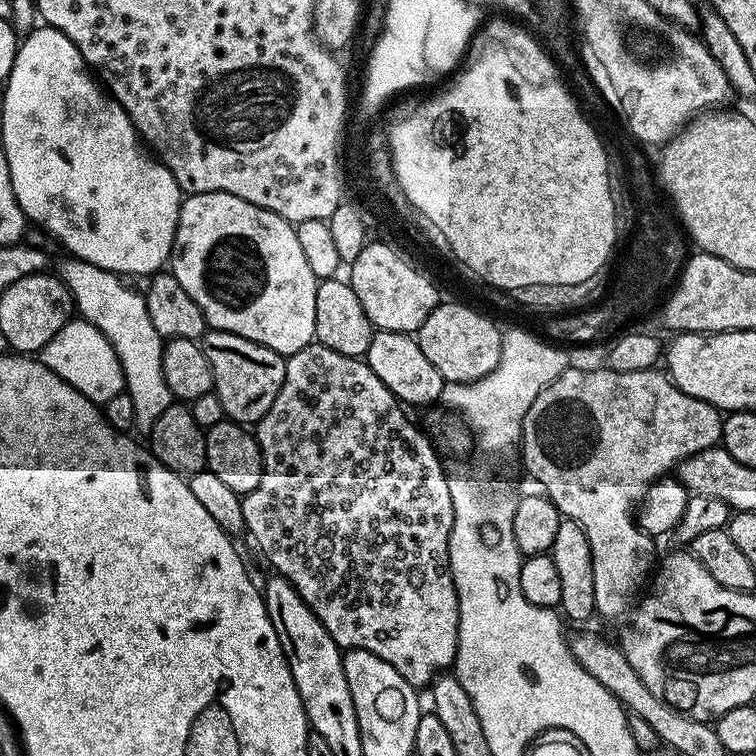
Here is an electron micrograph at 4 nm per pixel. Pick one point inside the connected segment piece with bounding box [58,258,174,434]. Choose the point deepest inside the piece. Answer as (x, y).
(120, 312)

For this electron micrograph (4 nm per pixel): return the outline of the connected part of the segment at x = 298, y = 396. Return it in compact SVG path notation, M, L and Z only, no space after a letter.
M319 342L307 344L293 356L287 357L286 374L282 382L282 390L278 390L278 398L266 410L266 414L254 425L254 435L262 454L262 482L254 490L243 493L240 505L242 518L247 535L252 535L260 552L273 564L279 575L287 578L298 590L298 594L314 610L318 622L326 626L330 638L342 650L365 648L370 654L382 658L382 662L390 662L406 682L420 690L422 686L431 685L437 676L451 669L456 662L458 646L458 622L460 621L460 597L456 595L456 587L452 581L452 573L448 566L448 539L454 522L454 506L450 498L449 477L444 476L444 468L440 465L440 456L432 449L432 444L408 421L396 395L370 370L367 359L359 356L338 354L338 350L330 350Z

